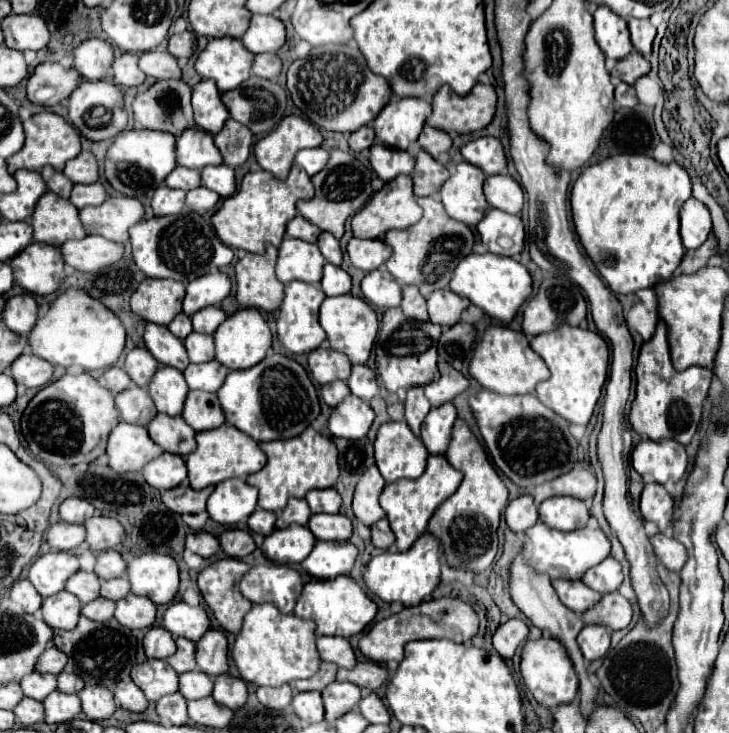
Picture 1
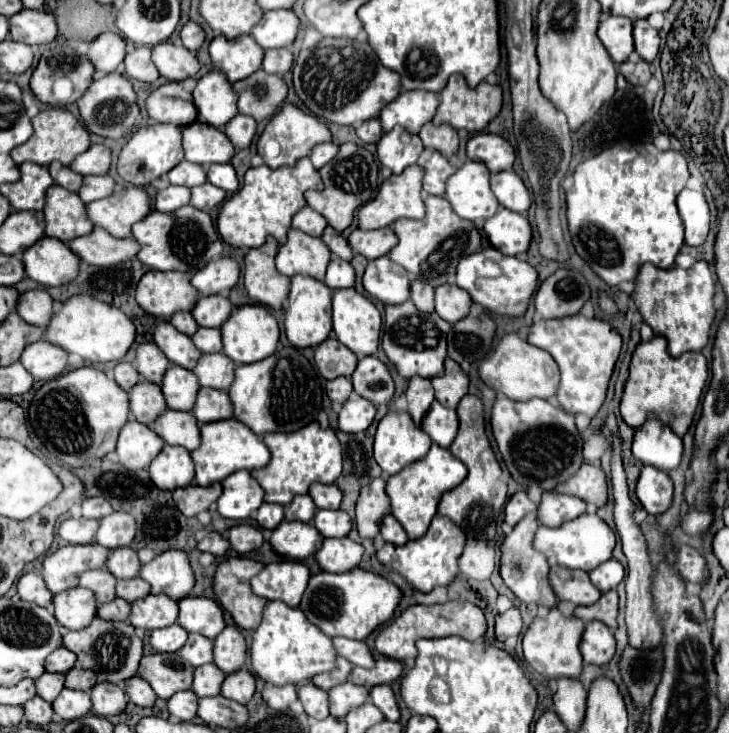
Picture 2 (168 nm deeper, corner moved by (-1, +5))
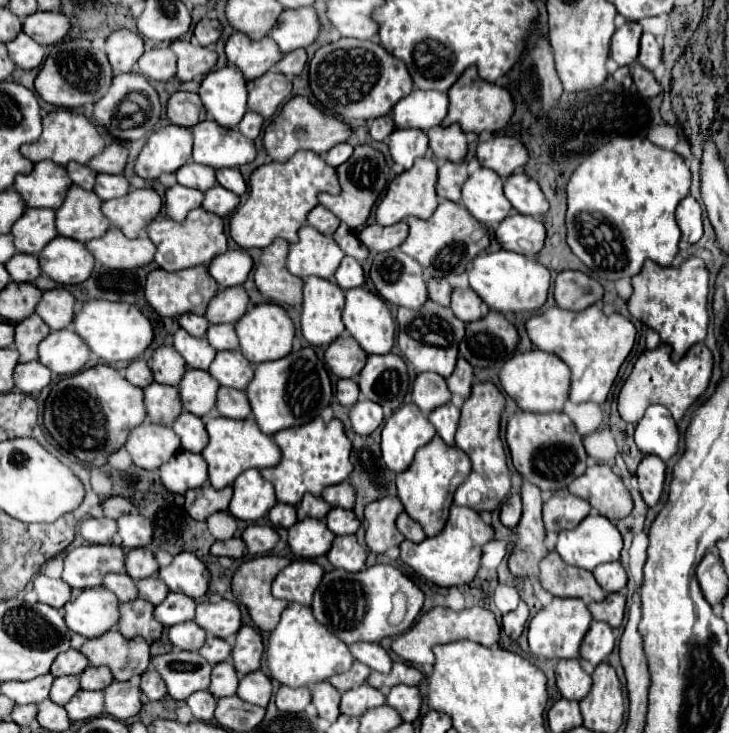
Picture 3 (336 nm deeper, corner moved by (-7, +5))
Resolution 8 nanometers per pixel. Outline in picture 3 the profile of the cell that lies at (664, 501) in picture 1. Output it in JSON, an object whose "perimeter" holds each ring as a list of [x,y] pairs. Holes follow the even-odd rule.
{"perimeter":[[[645,456],[637,468],[639,492],[647,506],[655,506],[661,498],[665,484],[665,462],[657,460],[657,456]]]}

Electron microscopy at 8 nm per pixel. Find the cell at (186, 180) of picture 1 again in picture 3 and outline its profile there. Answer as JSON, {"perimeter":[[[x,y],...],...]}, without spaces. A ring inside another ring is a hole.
{"perimeter":[[[197,162],[185,164],[183,168],[179,168],[175,172],[175,176],[177,176],[179,184],[183,184],[187,188],[197,188],[201,192],[205,192],[205,190],[209,190],[209,188],[213,188],[217,184],[215,168],[205,168],[201,164],[197,164]]]}

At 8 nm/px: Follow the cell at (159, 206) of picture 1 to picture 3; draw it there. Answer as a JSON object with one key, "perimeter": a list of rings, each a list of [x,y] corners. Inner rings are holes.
{"perimeter":[[[175,184],[165,194],[165,212],[173,220],[185,220],[187,212],[191,212],[193,208],[199,208],[201,202],[203,202],[201,190]]]}

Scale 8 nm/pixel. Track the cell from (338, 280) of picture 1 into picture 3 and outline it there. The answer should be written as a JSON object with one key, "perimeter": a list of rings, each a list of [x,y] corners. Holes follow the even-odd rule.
{"perimeter":[[[345,256],[335,272],[335,282],[343,288],[343,290],[349,290],[349,288],[357,288],[357,286],[363,286],[365,282],[365,274],[363,274],[363,268],[357,260],[353,260],[351,256]]]}

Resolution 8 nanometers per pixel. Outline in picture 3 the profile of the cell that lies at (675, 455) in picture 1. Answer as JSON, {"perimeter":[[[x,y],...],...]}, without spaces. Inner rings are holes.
{"perimeter":[[[659,404],[649,406],[635,426],[635,444],[643,454],[655,454],[667,462],[679,444],[677,424],[671,412]]]}

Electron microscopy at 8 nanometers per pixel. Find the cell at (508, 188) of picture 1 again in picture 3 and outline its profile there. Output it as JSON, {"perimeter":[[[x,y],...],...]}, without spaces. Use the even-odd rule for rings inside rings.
{"perimeter":[[[523,172],[511,174],[505,180],[505,196],[519,214],[543,216],[549,210],[549,202],[541,192],[539,184]]]}

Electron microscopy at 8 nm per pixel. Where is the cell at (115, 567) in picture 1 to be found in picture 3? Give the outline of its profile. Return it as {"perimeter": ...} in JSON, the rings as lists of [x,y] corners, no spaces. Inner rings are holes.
{"perimeter":[[[133,548],[125,558],[125,568],[133,580],[149,578],[159,572],[159,564],[149,548]]]}

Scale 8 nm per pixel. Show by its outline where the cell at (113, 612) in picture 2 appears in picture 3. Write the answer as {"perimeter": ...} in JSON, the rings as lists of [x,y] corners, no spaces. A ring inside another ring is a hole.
{"perimeter":[[[133,600],[121,604],[121,620],[119,620],[119,632],[125,638],[141,636],[145,640],[159,640],[163,634],[163,624],[153,620],[153,604],[147,600]]]}

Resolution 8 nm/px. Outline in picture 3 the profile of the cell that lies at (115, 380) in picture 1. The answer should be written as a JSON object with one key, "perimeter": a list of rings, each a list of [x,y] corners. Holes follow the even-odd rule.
{"perimeter":[[[133,360],[127,368],[125,368],[125,378],[139,386],[139,388],[147,388],[151,382],[153,382],[153,372],[151,368],[147,366],[145,360]]]}

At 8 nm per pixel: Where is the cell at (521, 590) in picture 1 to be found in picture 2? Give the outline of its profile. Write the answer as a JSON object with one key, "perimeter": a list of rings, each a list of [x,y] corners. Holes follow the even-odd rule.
{"perimeter":[[[527,514],[515,528],[513,532],[505,538],[503,546],[501,546],[501,578],[507,584],[507,588],[521,600],[527,604],[541,604],[545,608],[557,608],[559,606],[559,598],[555,596],[555,592],[551,590],[551,584],[547,580],[549,576],[549,564],[545,560],[543,554],[539,554],[533,548],[533,536],[537,530],[537,516],[535,514]]]}

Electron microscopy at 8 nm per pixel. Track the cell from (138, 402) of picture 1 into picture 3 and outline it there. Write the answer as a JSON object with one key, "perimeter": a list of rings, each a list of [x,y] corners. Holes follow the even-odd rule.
{"perimeter":[[[159,382],[145,388],[145,406],[149,420],[161,426],[173,426],[173,420],[183,412],[177,388]]]}

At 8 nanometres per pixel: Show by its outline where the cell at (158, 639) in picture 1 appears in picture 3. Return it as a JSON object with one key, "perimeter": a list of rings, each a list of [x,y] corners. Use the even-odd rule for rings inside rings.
{"perimeter":[[[193,620],[169,628],[169,640],[179,650],[197,652],[201,644],[205,644],[205,638],[207,638],[207,632],[201,626],[197,626]]]}

